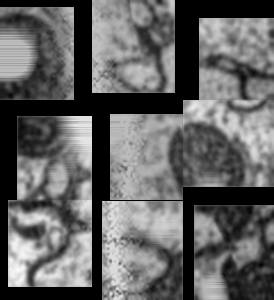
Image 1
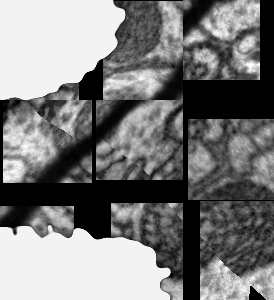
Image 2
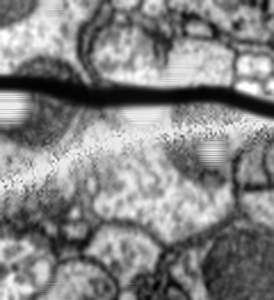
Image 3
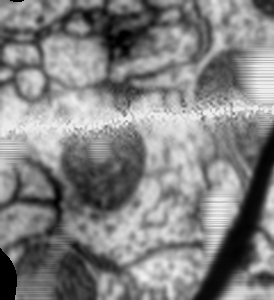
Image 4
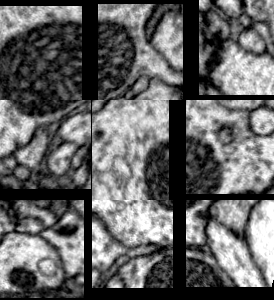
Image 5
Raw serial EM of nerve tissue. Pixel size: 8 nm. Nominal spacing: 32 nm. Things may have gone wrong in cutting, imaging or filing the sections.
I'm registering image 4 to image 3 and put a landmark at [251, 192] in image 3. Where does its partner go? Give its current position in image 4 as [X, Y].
[34, 208]

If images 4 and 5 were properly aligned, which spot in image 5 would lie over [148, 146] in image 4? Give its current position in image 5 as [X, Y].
[142, 151]

